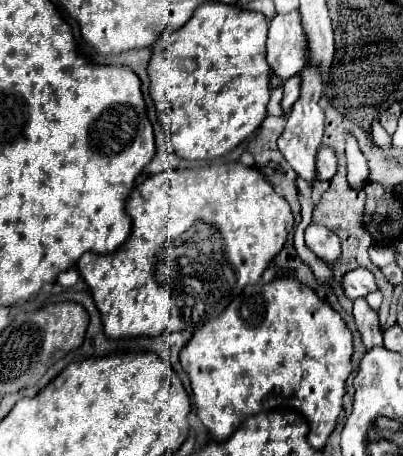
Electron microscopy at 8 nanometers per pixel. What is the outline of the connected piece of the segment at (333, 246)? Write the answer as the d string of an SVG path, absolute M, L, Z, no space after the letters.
M309 224L305 230L305 244L307 248L321 258L323 262L327 262L331 268L337 264L337 260L341 258L341 244L339 238L333 230L325 228L325 226L317 226L317 224Z

